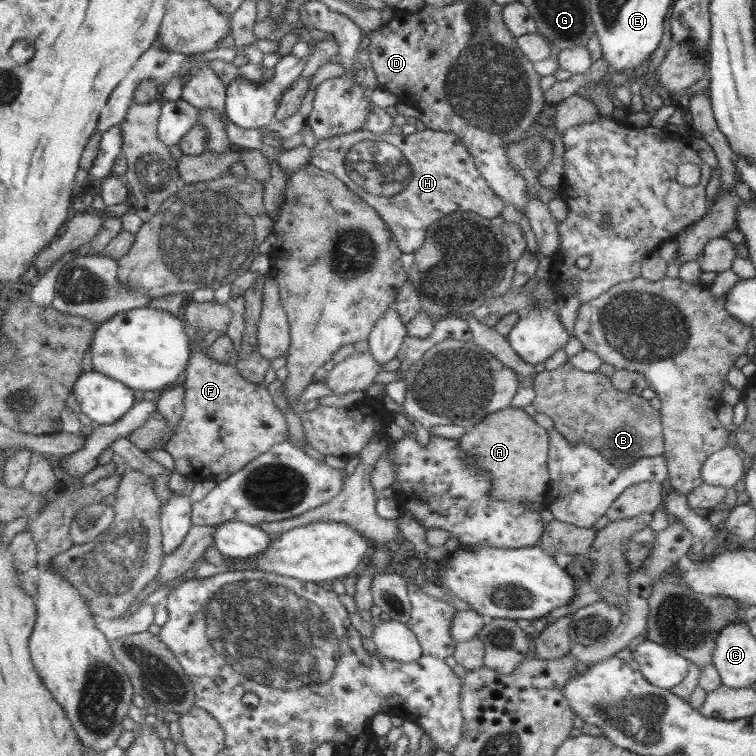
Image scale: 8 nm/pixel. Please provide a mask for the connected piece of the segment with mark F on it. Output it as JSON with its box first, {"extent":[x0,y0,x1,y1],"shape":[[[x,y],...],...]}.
{"extent":[165,331,289,482],"shape":[[[196,331],[195,352],[190,356],[184,378],[184,412],[179,425],[173,430],[165,451],[172,455],[176,473],[182,473],[192,482],[200,482],[215,477],[222,472],[234,474],[244,468],[251,460],[266,453],[274,445],[288,441],[289,426],[286,417],[272,401],[272,395],[262,384],[247,382],[236,367],[229,363],[218,363],[208,355],[208,347],[202,347],[206,336],[204,331]]]}

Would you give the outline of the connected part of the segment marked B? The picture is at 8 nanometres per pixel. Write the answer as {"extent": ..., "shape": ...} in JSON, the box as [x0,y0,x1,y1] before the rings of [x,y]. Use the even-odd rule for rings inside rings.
{"extent":[531,360,664,469],"shape":[[[567,360],[556,370],[537,374],[533,389],[535,399],[531,404],[536,412],[552,418],[555,429],[568,442],[592,446],[619,469],[633,465],[640,458],[658,457],[664,453],[661,412],[652,408],[641,395],[616,390],[611,378],[599,371],[582,372]]]}

